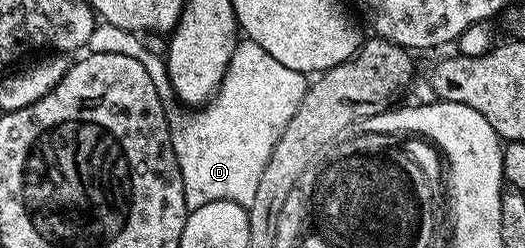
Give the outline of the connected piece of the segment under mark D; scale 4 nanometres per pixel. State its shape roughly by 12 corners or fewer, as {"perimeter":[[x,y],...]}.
{"perimeter":[[243,37],[169,119],[188,209],[253,205],[308,86]]}

